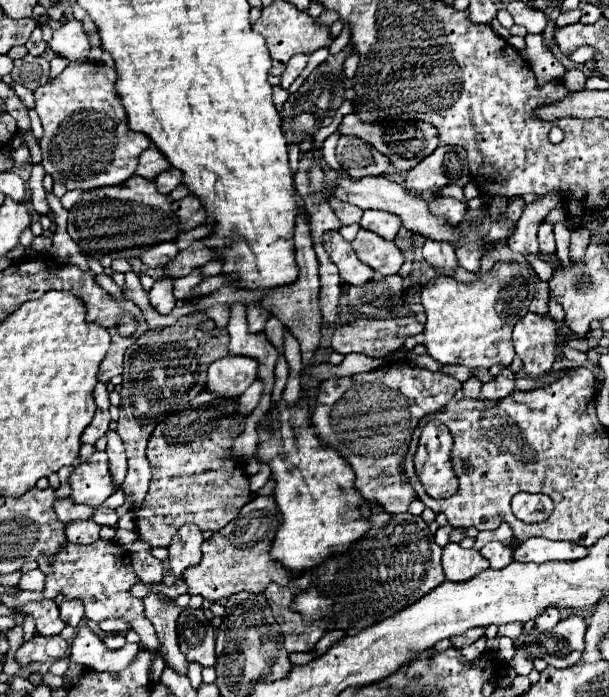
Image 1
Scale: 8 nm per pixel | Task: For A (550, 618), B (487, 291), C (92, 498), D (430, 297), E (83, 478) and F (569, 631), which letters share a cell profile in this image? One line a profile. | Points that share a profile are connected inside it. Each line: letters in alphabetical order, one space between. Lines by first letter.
A
B D
C E
F

